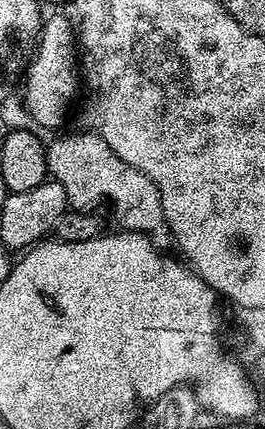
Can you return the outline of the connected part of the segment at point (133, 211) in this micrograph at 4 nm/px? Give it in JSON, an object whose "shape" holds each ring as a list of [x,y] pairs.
{"shape":[[[89,131],[82,135],[65,135],[47,147],[49,175],[63,185],[69,207],[75,211],[92,212],[100,208],[100,203],[110,203],[120,230],[139,231],[150,237],[164,236],[167,228],[159,189],[143,172],[119,158],[101,135]]]}

